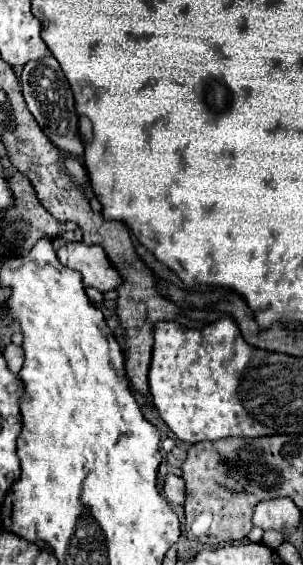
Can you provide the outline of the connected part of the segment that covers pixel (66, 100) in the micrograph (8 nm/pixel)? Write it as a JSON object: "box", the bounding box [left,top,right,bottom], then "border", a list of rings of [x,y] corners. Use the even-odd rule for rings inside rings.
{"box":[20,55,84,157],"border":[[[48,55],[42,61],[32,61],[30,65],[24,65],[20,83],[22,83],[24,101],[30,109],[30,113],[34,115],[34,119],[38,121],[40,129],[44,131],[44,135],[58,149],[66,151],[66,155],[82,157],[84,143],[82,143],[80,133],[78,133],[78,115],[76,115],[76,109],[74,109],[74,97],[72,97],[70,85],[66,81],[58,61],[52,55]]]}

